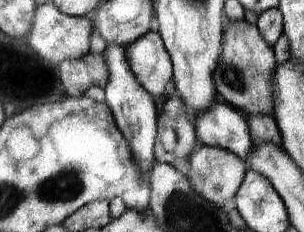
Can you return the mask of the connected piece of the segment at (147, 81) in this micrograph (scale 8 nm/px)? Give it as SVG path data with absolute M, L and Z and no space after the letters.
M149 30L124 52L131 73L142 88L154 99L163 95L172 80L172 63L161 36Z

